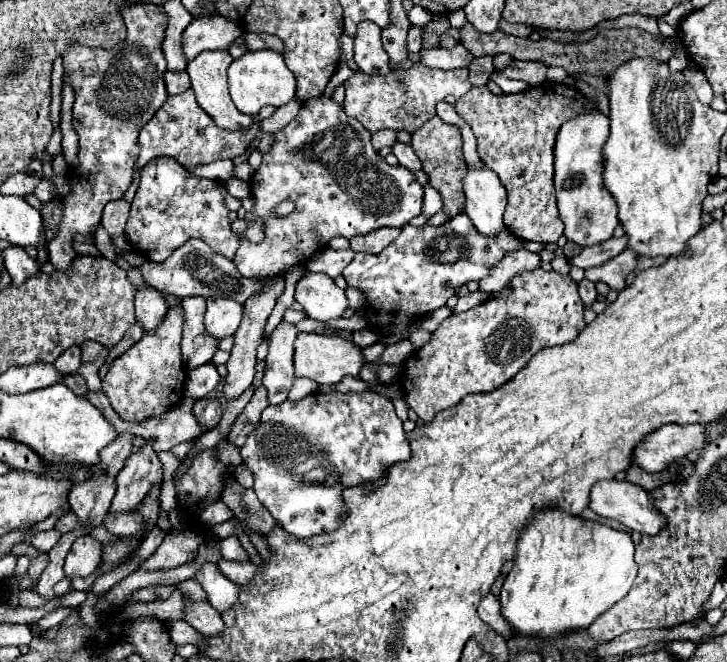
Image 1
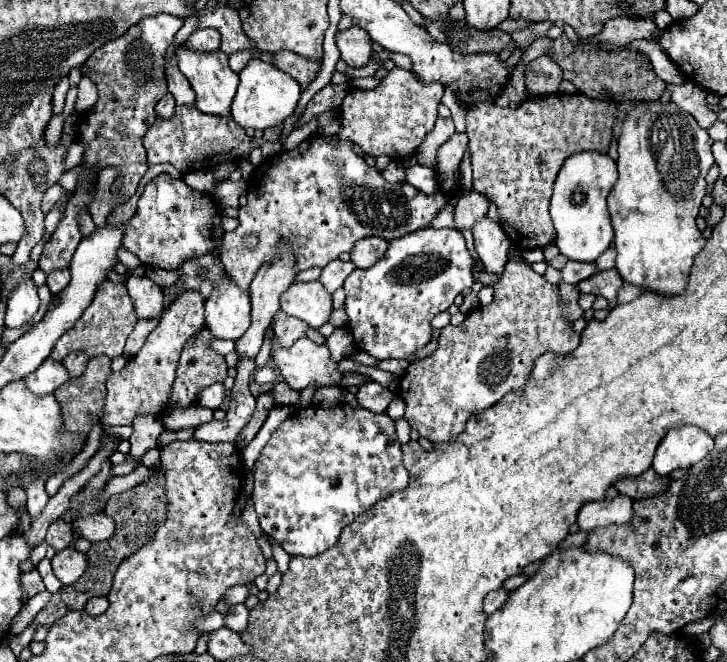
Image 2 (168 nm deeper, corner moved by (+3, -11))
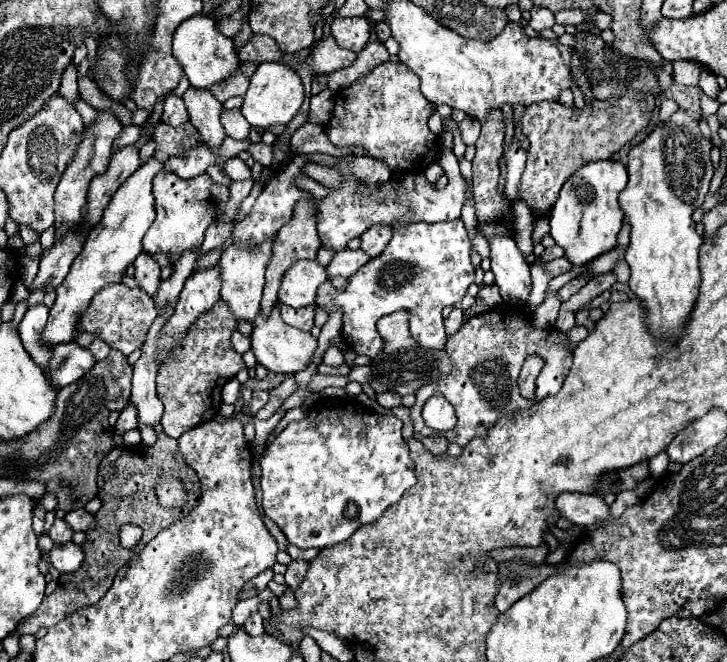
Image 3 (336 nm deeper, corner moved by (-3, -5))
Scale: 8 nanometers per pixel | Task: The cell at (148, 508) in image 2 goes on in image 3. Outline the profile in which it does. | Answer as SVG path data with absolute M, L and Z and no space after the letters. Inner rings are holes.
M158 433L156 443L150 447L146 447L142 443L134 445L134 447L124 447L122 455L114 461L114 475L108 477L104 487L98 491L98 499L102 501L102 507L94 515L94 525L92 525L92 529L86 531L86 541L82 543L84 565L76 573L68 573L68 575L62 575L58 579L56 591L52 595L44 597L40 609L36 609L36 613L32 613L32 617L26 617L24 621L20 621L20 625L16 629L20 635L36 633L40 627L52 627L58 621L62 621L64 617L78 611L80 607L88 607L88 605L98 603L104 597L104 593L110 589L118 569L126 565L124 547L120 545L120 539L118 539L120 527L126 523L134 523L134 525L144 529L144 537L142 537L140 545L136 545L132 551L128 551L132 555L140 553L144 549L144 545L150 539L154 539L162 529L170 527L174 521L182 519L184 515L188 515L198 505L200 481L198 481L196 473L192 471L192 467L186 465L184 457L178 453L178 441L168 437L166 433ZM162 473L170 473L170 475L180 477L184 481L184 487L188 491L188 505L186 507L166 509L158 503L156 493L154 493L154 485Z

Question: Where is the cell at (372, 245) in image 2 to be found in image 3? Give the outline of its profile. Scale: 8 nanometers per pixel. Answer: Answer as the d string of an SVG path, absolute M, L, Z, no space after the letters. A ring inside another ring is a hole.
M372 225L368 231L362 233L360 239L362 239L362 249L370 257L376 257L390 243L390 239L392 239L392 227L390 225Z

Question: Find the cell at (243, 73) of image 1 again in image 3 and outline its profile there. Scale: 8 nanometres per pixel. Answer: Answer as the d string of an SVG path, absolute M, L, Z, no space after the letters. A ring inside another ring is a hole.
M260 63L250 79L248 93L244 97L242 115L252 127L268 129L272 125L288 125L304 101L304 87L294 69L282 63Z

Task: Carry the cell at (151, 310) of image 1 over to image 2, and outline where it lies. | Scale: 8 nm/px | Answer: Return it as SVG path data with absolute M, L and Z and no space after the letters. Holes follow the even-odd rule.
M130 275L126 281L128 295L134 303L138 319L160 319L164 313L164 295L160 285L148 277Z

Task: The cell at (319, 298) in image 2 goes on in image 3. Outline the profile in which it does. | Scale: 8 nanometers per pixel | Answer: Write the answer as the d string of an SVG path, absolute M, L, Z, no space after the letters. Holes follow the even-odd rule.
M298 261L282 277L278 301L294 309L314 305L316 291L326 279L326 269L318 261Z

